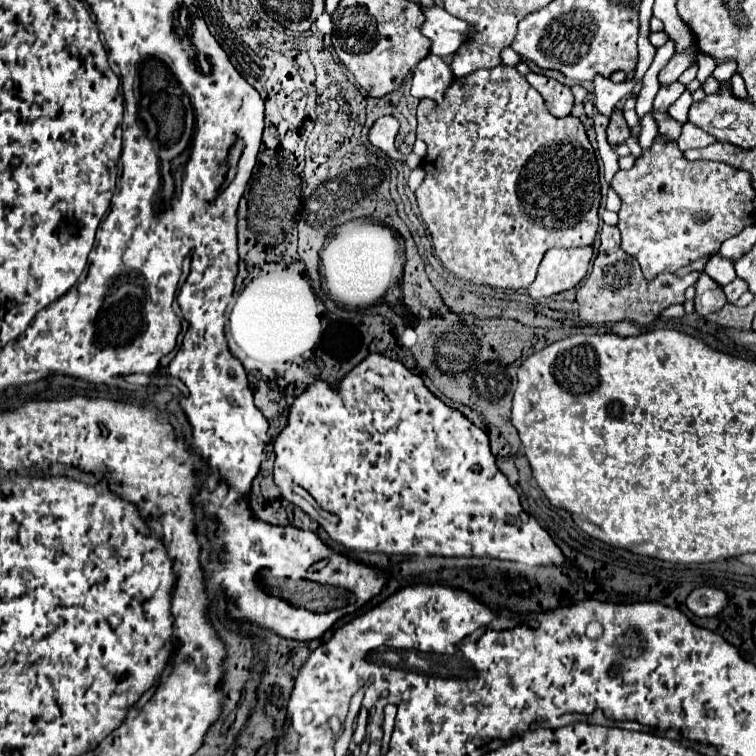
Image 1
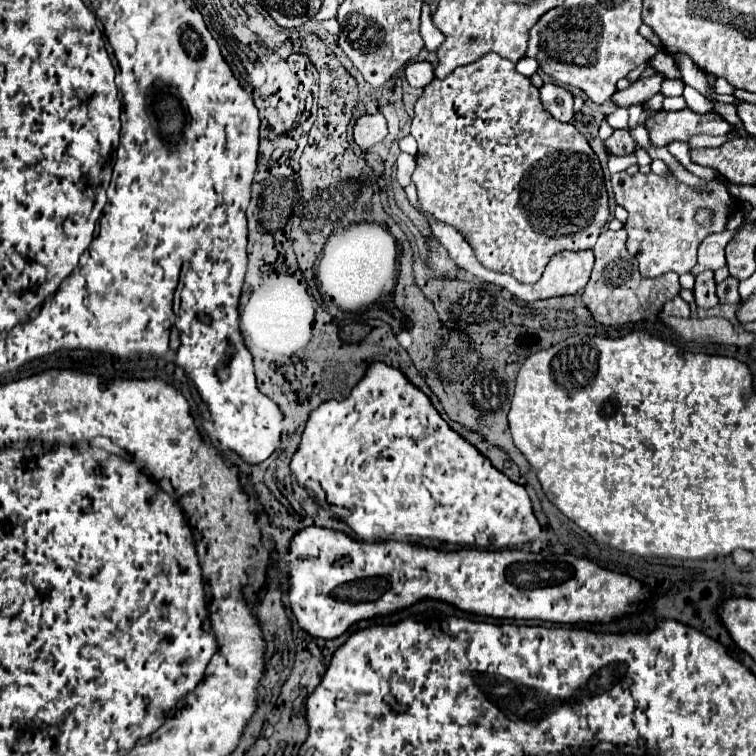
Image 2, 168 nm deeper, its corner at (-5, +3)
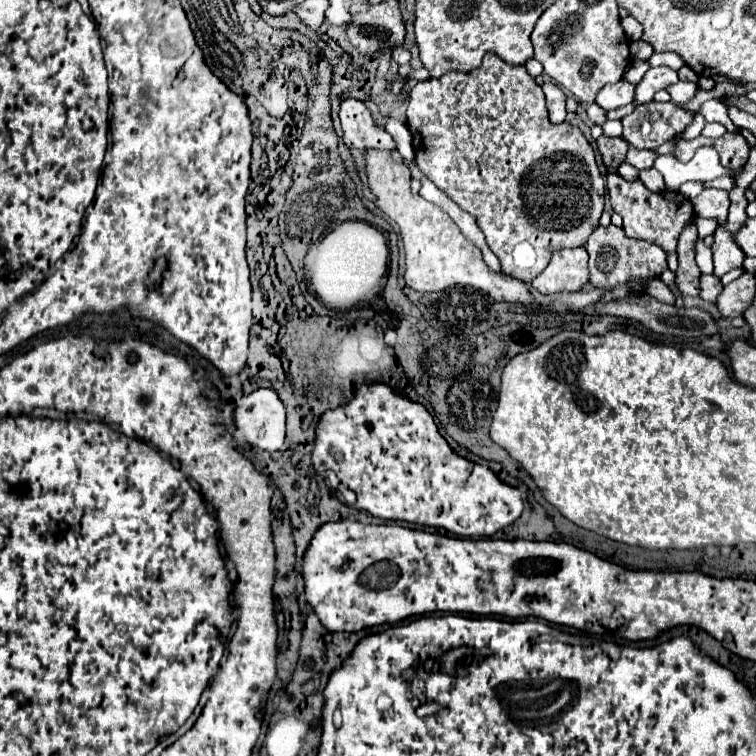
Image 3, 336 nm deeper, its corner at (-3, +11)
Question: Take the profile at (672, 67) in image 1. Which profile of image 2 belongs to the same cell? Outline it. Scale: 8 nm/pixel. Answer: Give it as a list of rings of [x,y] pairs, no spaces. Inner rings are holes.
[[[656,72],[656,74],[650,76],[650,78],[640,78],[640,80],[634,82],[630,88],[616,92],[616,94],[612,96],[612,100],[614,100],[618,106],[622,106],[622,108],[626,108],[626,106],[630,106],[630,104],[642,104],[642,102],[650,100],[656,92],[660,92],[664,80],[666,80],[666,76],[664,76],[662,72]]]

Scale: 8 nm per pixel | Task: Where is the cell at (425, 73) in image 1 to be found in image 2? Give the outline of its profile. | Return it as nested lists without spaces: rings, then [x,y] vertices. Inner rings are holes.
[[[426,60],[422,62],[412,62],[406,66],[406,80],[412,88],[420,88],[424,90],[432,80],[434,80],[434,66]]]

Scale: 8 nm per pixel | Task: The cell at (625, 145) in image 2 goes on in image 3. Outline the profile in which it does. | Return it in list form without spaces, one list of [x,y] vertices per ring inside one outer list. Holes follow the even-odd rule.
[[[600,136],[596,140],[598,144],[598,150],[602,154],[602,162],[604,166],[614,172],[626,158],[626,152],[628,152],[628,144],[624,144],[622,138],[606,138],[606,136]]]

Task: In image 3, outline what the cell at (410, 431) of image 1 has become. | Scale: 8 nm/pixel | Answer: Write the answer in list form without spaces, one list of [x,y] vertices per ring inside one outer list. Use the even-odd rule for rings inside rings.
[[[382,382],[364,384],[348,406],[328,410],[322,416],[316,428],[312,462],[316,472],[336,472],[336,476],[356,492],[356,508],[382,520],[404,520],[444,528],[456,536],[492,536],[500,528],[512,524],[524,510],[522,496],[516,488],[502,484],[486,466],[456,456],[440,436],[434,418],[426,408]]]

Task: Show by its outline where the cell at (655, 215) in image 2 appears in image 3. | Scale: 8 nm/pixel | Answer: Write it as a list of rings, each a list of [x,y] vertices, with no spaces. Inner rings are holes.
[[[614,172],[606,176],[606,190],[608,190],[612,210],[622,216],[624,232],[630,238],[640,238],[652,244],[660,244],[664,252],[676,252],[676,236],[680,236],[680,232],[684,230],[684,224],[688,224],[688,220],[694,218],[690,200],[670,192],[654,194],[640,180],[626,182],[620,174],[614,174]]]

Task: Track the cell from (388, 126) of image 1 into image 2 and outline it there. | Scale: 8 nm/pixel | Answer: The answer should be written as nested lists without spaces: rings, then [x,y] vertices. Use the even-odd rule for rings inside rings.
[[[382,114],[362,116],[354,126],[354,140],[362,150],[368,150],[374,144],[380,144],[386,136],[388,136],[388,122]]]

